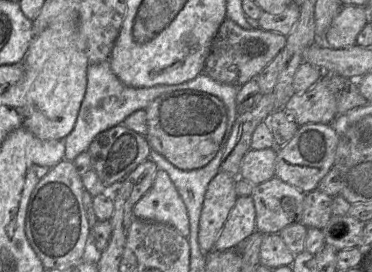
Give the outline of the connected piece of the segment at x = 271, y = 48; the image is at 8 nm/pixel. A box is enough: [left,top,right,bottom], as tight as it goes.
[203,17,286,87]

